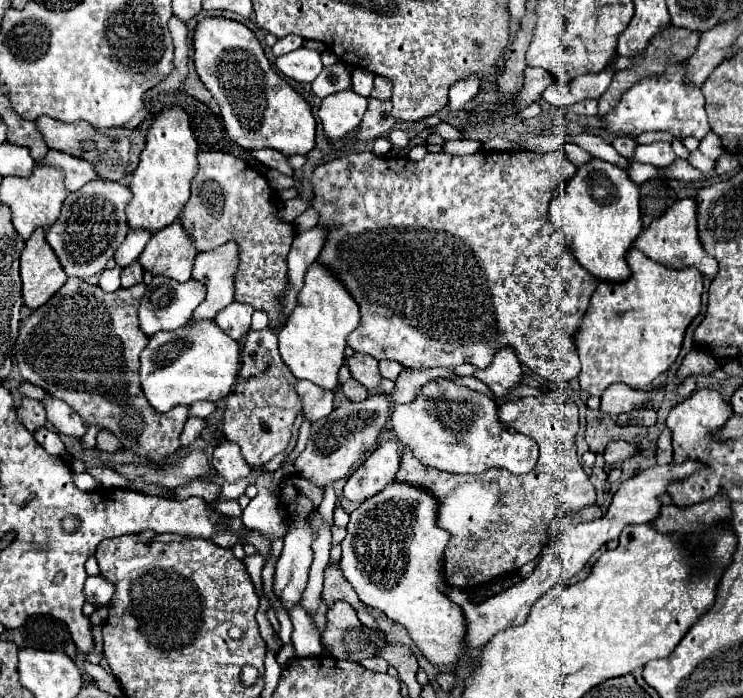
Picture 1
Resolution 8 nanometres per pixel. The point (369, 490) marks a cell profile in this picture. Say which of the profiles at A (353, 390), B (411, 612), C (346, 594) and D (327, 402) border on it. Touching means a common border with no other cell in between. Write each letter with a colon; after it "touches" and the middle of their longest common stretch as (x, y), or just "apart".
A: apart
B: touches (378, 491)
C: apart
D: apart

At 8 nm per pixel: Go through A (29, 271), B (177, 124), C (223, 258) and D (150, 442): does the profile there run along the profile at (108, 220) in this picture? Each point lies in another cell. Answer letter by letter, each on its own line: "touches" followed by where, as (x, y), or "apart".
A: touches (55, 254)
B: touches (125, 206)
C: apart
D: touches (78, 277)

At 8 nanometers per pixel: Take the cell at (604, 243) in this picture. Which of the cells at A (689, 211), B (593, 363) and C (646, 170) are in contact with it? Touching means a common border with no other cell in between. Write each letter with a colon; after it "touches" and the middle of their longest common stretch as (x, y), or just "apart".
A: touches (637, 236)
B: touches (629, 269)
C: touches (630, 177)

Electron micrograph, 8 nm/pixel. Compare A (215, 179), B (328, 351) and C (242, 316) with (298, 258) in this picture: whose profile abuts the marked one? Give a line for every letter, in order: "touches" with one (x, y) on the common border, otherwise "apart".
A: touches (286, 275)
B: touches (301, 288)
C: apart

